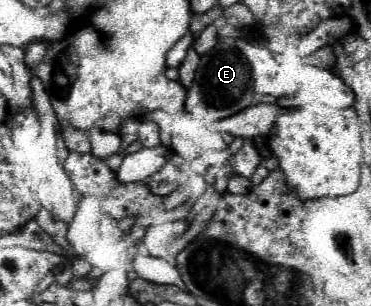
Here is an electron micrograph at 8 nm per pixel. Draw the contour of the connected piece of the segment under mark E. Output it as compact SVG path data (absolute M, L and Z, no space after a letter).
M219 41L209 53L201 55L201 63L197 69L197 77L195 83L191 85L191 89L187 91L187 101L185 101L185 109L191 113L195 111L195 115L209 115L209 121L219 121L225 119L229 115L239 113L241 109L245 109L247 105L253 103L253 85L251 85L251 69L247 67L247 61L243 57L243 53L231 43L231 41Z

